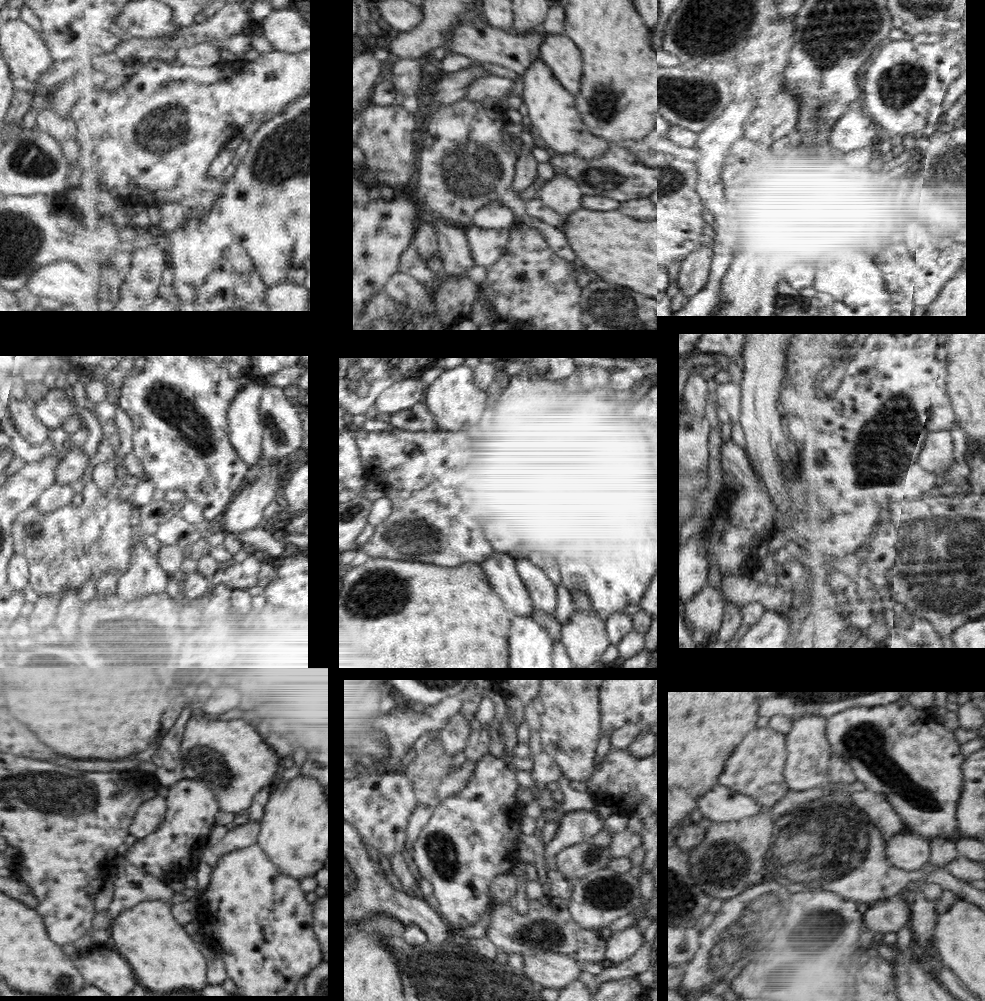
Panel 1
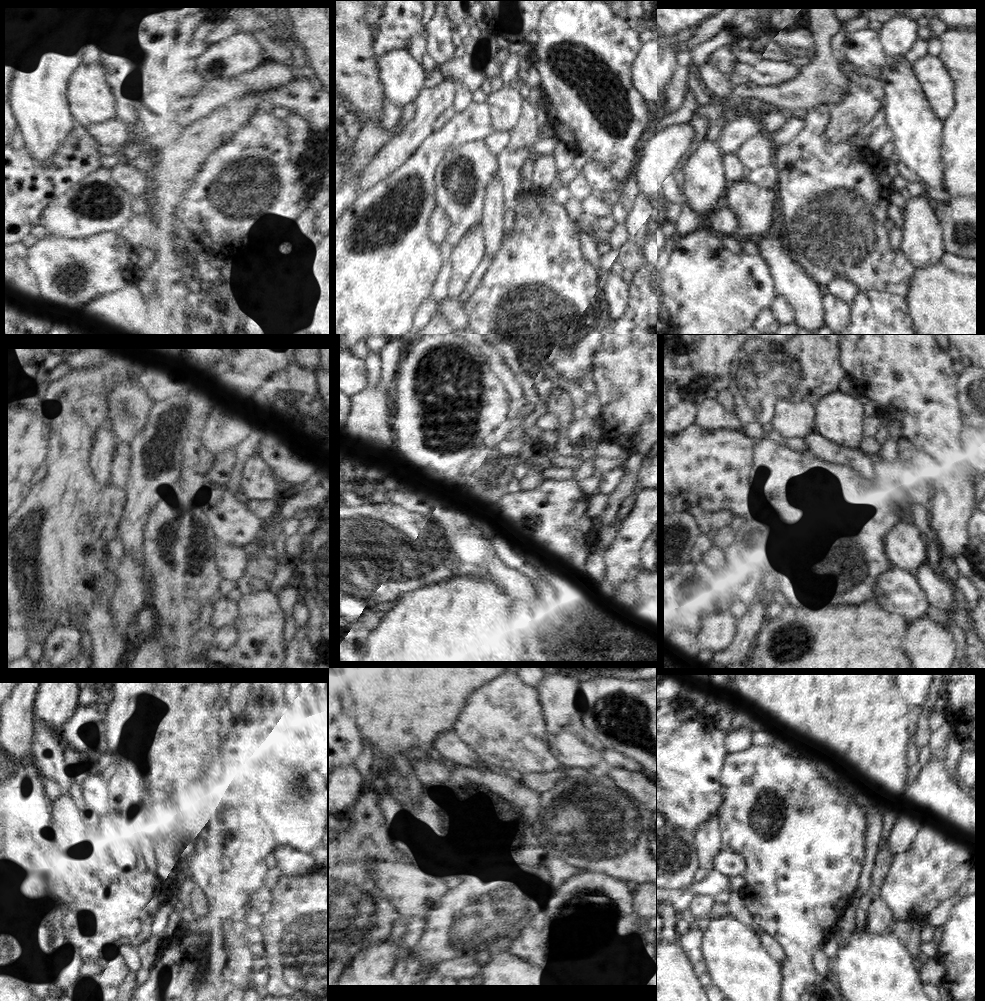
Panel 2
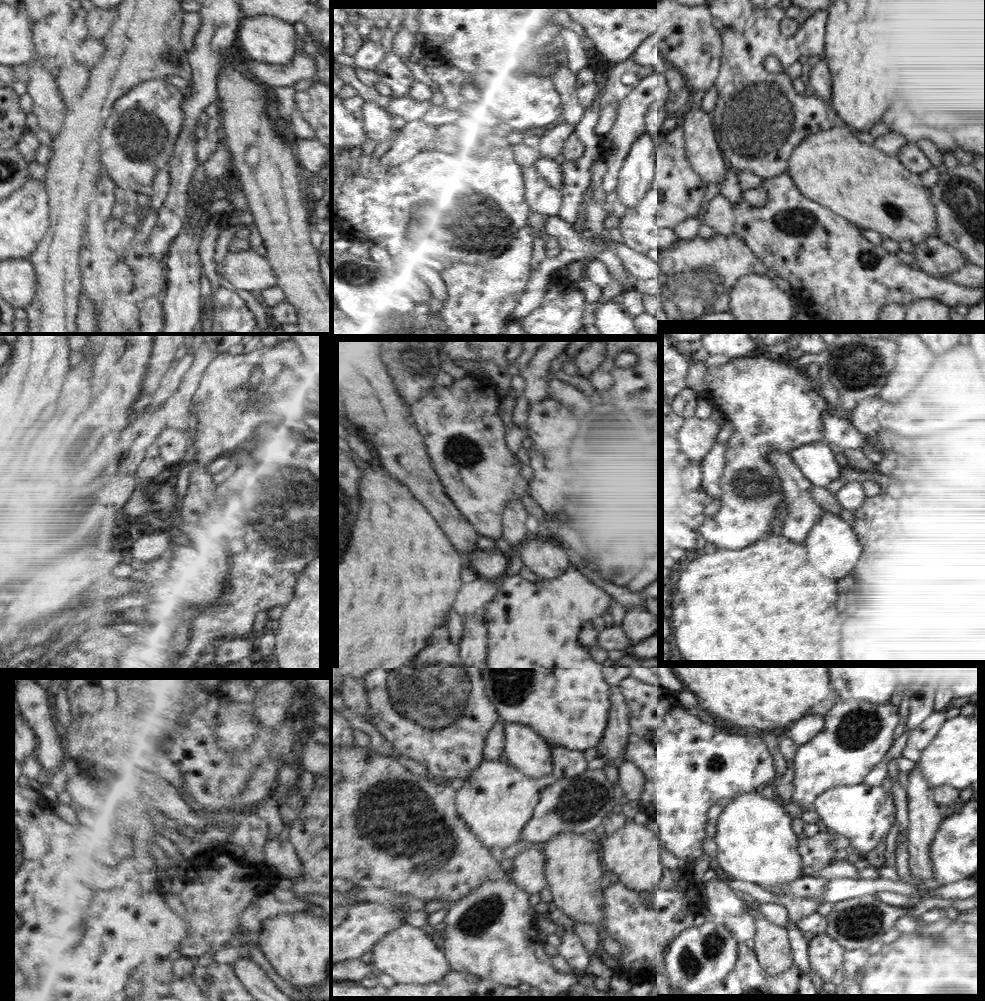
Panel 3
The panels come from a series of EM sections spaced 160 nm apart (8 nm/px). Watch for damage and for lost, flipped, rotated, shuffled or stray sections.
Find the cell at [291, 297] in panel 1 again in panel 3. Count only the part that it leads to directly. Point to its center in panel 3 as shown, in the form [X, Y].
[247, 271]

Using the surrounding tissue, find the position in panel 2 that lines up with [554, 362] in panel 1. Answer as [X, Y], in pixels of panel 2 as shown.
[941, 420]

